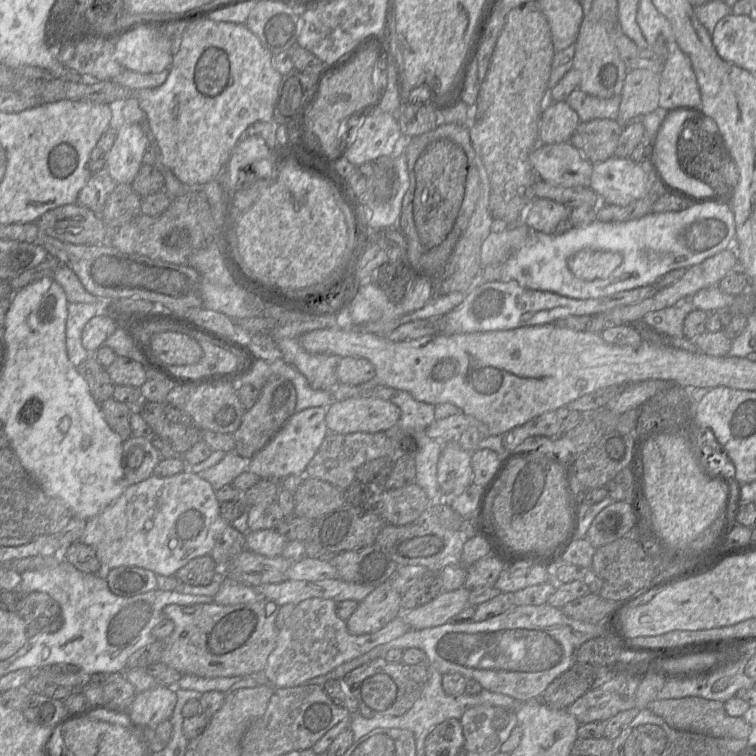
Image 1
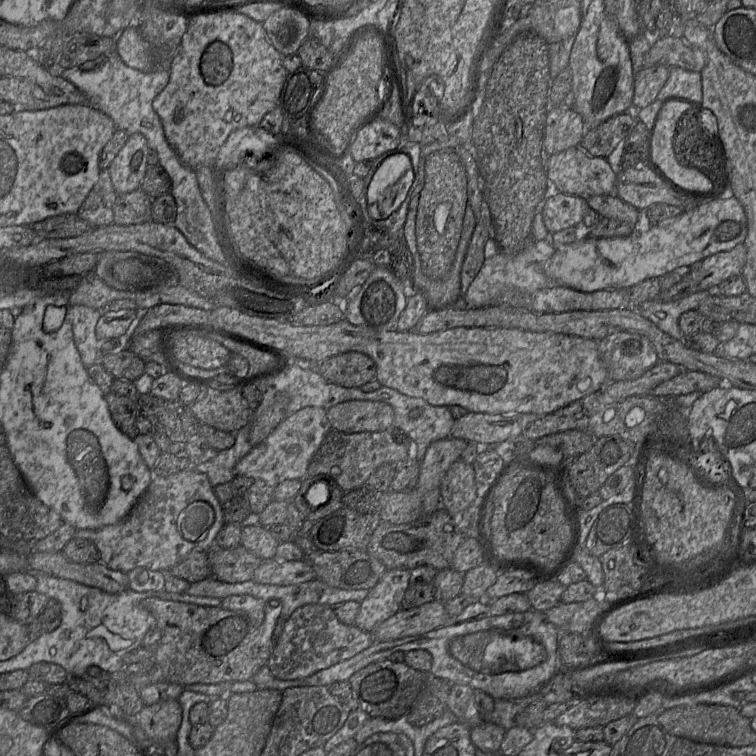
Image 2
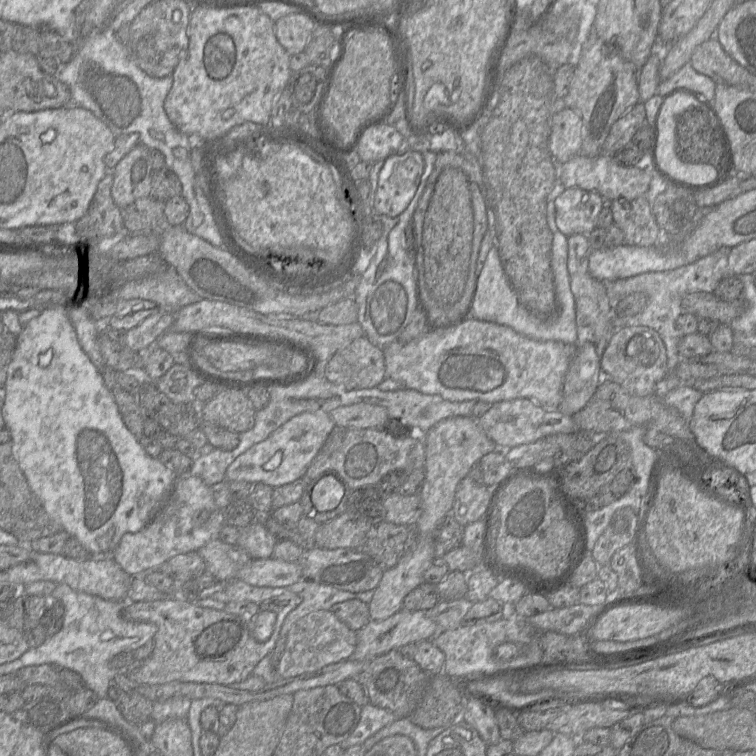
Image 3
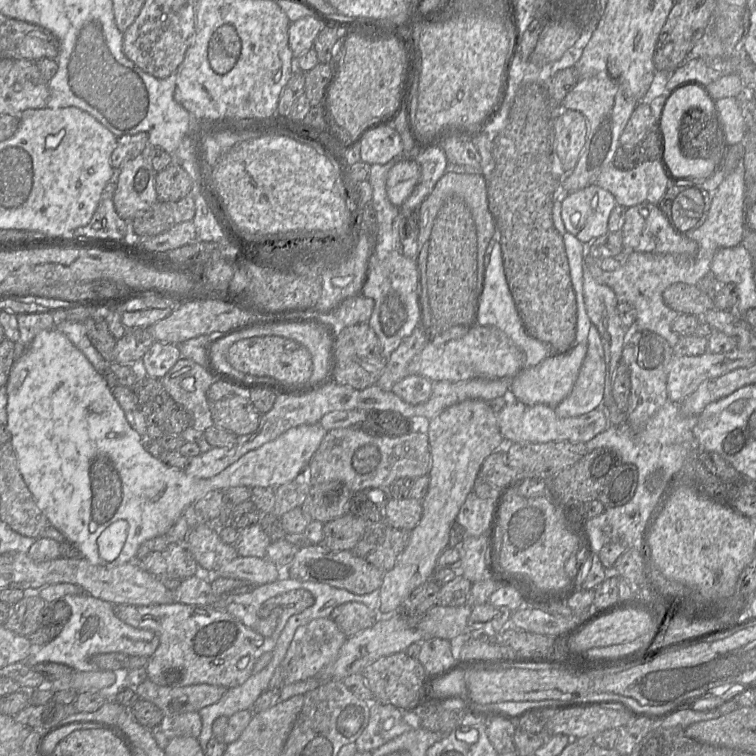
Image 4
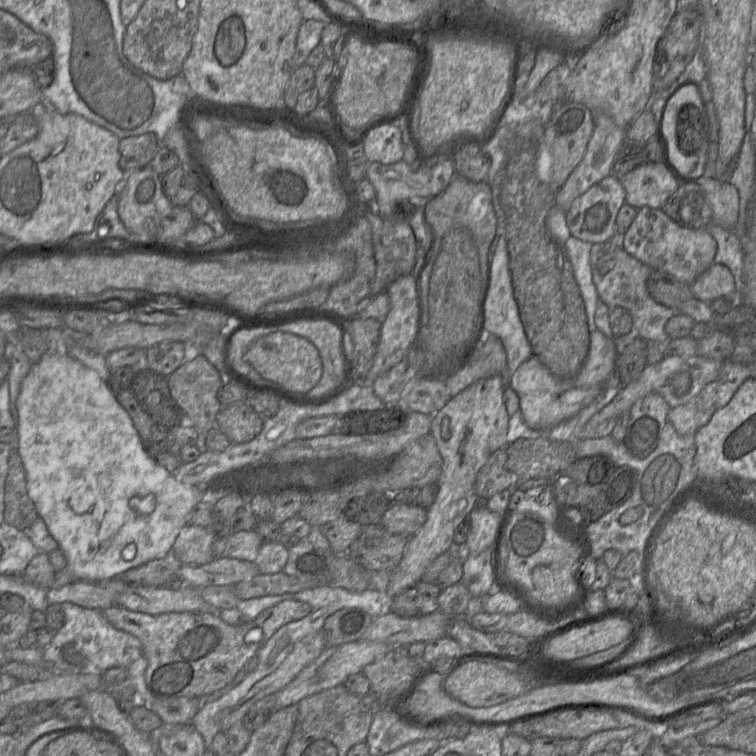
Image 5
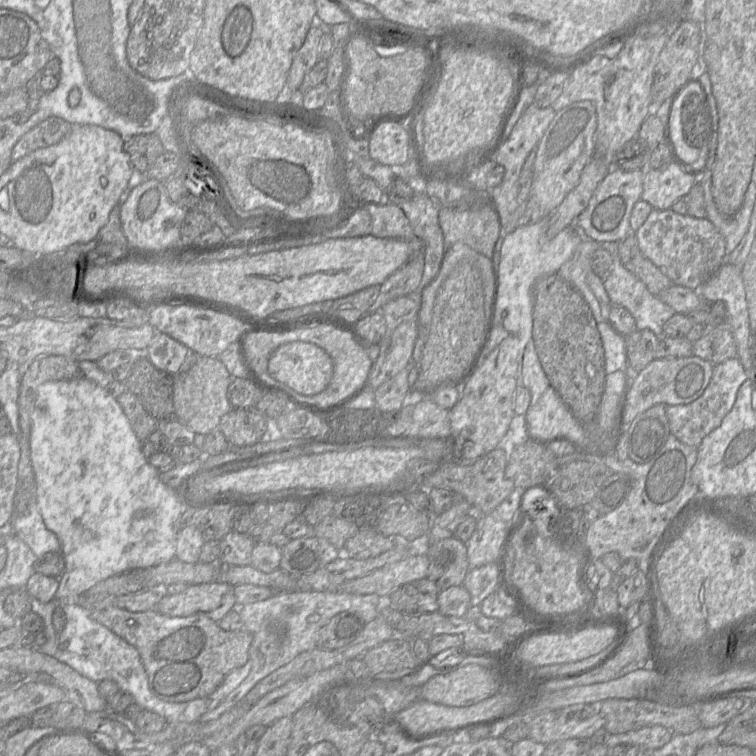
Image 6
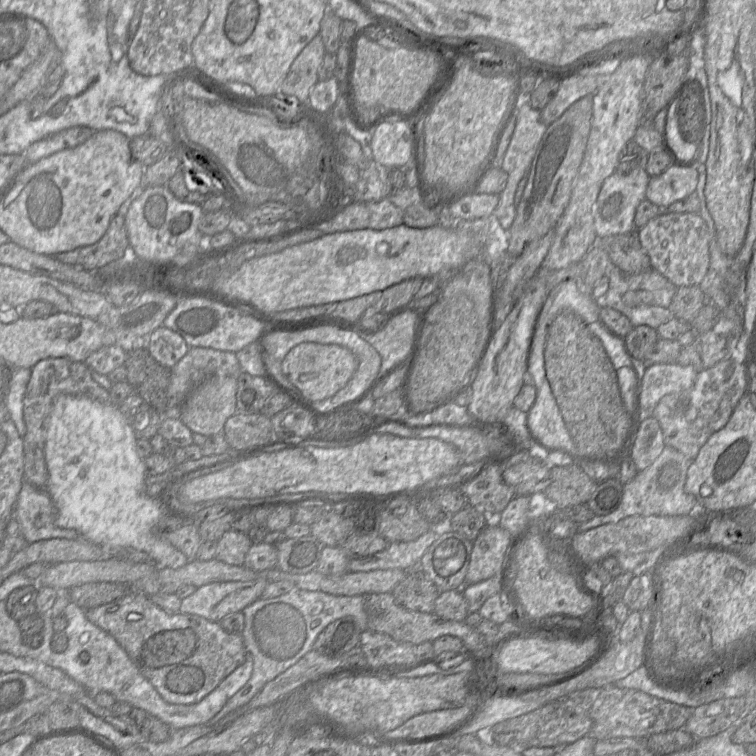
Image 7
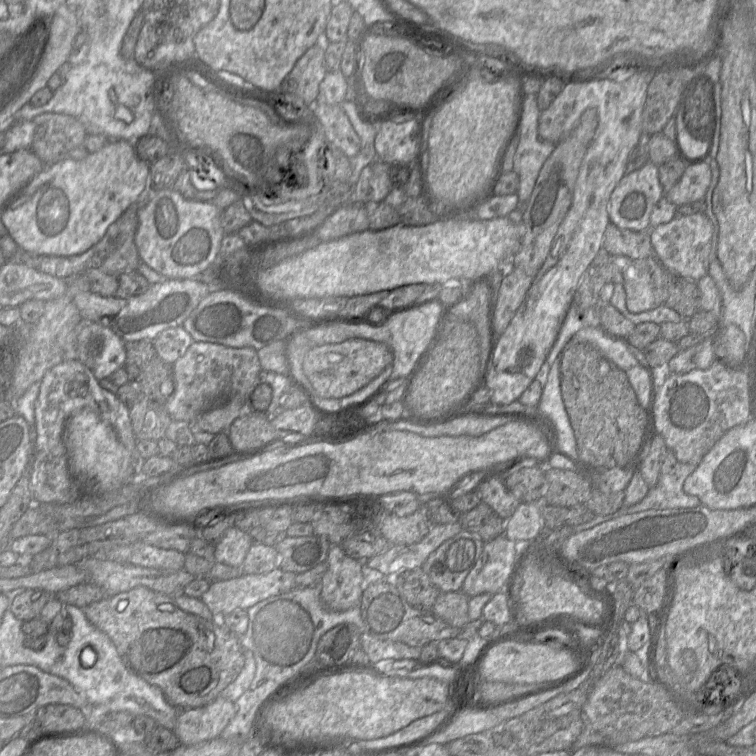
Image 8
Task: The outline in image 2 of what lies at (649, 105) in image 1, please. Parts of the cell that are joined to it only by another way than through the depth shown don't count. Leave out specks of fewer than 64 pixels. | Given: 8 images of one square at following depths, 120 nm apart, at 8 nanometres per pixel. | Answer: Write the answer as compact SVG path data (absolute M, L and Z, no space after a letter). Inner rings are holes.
M665 65L637 72L634 78L633 109L640 110L652 104L667 82L669 74L670 67Z

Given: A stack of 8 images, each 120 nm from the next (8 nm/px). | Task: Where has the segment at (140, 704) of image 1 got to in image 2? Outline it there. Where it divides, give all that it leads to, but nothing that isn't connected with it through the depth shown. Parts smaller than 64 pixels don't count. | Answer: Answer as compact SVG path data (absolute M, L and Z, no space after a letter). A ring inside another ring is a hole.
M163 700L145 705L135 718L141 729L157 743L176 740L182 708L178 700Z

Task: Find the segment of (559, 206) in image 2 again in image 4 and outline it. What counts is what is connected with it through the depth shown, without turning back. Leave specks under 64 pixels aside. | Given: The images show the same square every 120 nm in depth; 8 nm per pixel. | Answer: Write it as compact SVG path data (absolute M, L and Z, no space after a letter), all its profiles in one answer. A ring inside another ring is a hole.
M595 183L561 195L561 217L567 233L587 245L603 236L608 220L617 205L614 196Z

